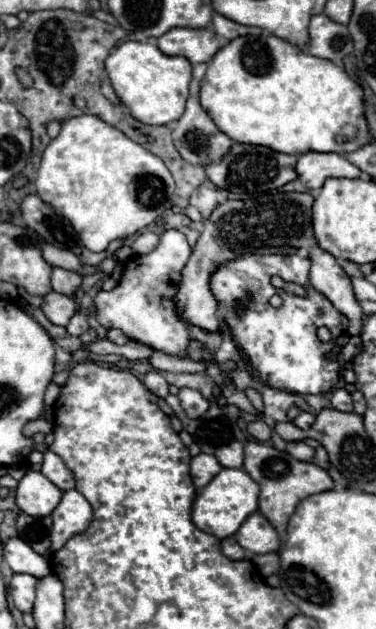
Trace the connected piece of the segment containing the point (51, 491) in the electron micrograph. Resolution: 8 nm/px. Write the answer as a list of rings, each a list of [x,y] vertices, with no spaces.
[[[28,471],[16,489],[16,505],[32,517],[50,515],[62,499],[62,491],[40,471]]]

